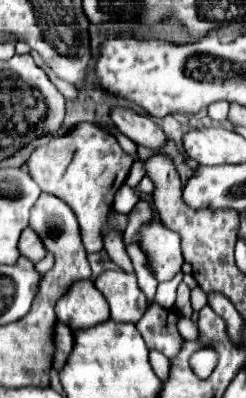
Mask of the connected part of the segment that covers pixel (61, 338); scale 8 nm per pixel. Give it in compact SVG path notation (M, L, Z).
M57 321L54 331L55 339L55 354L53 360L53 368L61 370L63 364L65 364L65 358L67 354L71 352L73 348L73 332L67 324L63 324L60 321Z

